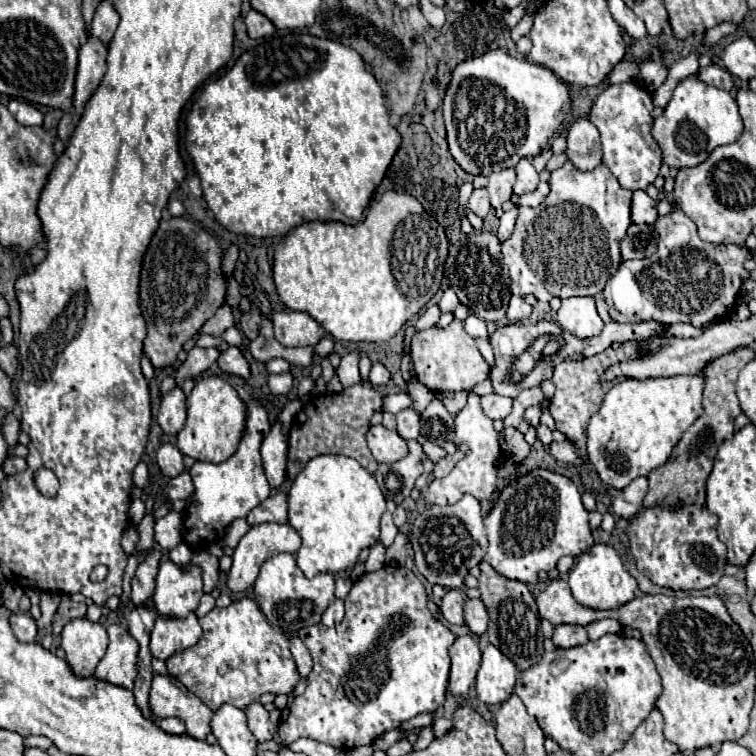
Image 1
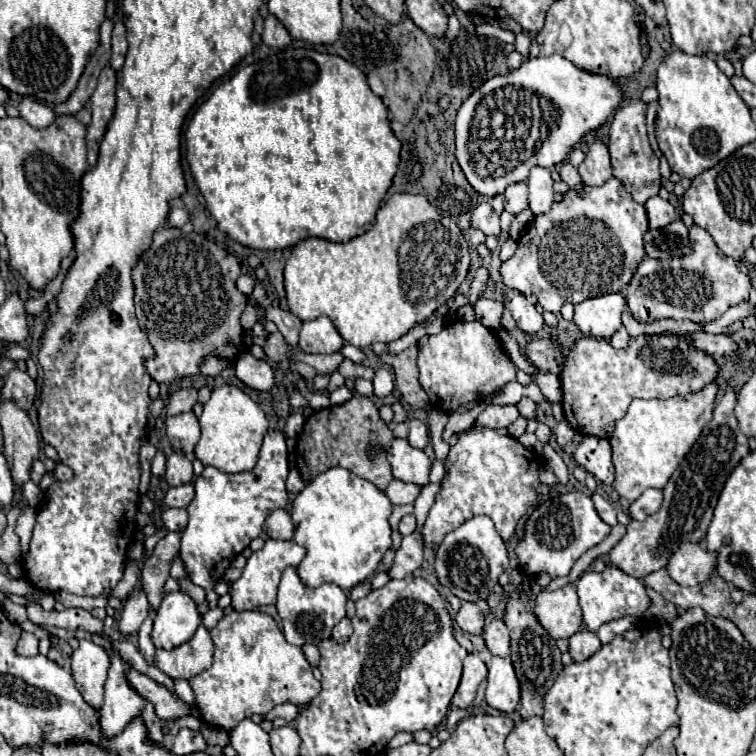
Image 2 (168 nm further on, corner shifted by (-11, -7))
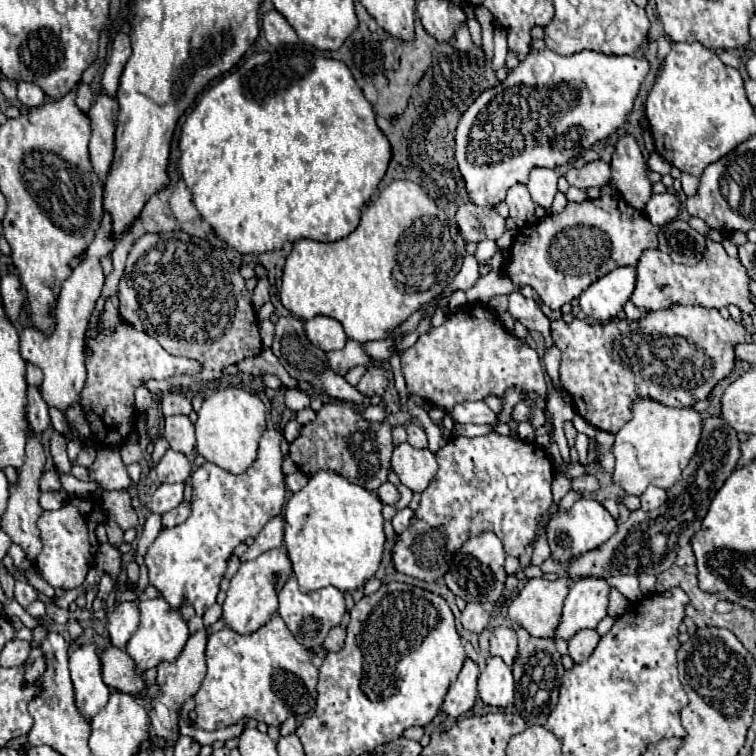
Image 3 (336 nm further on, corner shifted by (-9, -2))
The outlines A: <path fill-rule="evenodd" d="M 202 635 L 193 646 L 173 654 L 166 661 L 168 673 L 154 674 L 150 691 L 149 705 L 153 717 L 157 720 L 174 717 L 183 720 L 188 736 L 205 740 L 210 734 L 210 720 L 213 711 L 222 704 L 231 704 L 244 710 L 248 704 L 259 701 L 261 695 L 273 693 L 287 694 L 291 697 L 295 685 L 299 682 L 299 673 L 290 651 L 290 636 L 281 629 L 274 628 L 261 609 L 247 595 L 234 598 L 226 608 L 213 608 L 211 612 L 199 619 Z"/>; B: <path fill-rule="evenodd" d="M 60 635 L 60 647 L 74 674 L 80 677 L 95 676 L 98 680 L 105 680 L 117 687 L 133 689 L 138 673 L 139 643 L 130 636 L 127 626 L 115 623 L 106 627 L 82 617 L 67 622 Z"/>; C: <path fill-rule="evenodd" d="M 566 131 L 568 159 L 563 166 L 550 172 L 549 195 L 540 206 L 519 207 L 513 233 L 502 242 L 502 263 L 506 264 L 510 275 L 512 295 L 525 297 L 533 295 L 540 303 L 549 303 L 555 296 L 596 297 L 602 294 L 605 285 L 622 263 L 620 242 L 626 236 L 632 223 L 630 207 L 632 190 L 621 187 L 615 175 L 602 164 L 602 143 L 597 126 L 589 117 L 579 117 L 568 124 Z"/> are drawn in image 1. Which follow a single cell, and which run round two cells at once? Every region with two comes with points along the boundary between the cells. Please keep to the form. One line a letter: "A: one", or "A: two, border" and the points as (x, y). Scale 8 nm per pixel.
A: two, border (167, 673), (178, 679), (212, 711)
B: two, border (106, 627), (108, 645), (94, 667), (92, 675)
C: two, border (569, 159), (574, 167), (581, 170), (593, 169), (601, 163)

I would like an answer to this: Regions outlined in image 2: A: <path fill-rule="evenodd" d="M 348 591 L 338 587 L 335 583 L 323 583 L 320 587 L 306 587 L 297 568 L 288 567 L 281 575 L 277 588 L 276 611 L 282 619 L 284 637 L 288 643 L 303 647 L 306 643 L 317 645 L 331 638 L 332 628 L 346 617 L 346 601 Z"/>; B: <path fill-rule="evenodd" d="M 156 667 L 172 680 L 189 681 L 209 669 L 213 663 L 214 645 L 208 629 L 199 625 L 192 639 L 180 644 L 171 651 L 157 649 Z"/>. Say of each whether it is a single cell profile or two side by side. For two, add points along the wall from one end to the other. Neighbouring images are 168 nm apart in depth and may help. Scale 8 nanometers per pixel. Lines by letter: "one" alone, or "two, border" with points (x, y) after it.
A: one
B: one

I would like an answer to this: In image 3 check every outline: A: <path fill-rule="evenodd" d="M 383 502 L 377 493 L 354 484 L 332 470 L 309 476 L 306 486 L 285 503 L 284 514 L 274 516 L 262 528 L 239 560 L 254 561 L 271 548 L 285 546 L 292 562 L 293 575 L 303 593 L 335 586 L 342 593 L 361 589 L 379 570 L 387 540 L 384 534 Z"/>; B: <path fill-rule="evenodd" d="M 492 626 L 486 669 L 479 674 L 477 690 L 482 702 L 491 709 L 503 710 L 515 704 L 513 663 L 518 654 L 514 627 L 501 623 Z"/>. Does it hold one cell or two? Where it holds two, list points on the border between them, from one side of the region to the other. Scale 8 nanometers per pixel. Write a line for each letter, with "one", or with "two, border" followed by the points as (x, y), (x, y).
A: two, border (284, 514), (283, 529), (283, 544)
B: two, border (489, 655), (500, 657), (511, 668)

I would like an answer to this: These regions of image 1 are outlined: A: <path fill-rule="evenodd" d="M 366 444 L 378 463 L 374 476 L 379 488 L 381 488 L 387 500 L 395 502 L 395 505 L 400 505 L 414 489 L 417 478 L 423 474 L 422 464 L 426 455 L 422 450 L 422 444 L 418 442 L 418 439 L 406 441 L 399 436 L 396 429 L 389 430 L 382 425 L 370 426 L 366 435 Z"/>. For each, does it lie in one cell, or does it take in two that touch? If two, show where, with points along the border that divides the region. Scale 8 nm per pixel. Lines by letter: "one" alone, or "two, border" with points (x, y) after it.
A: two, border (408, 441), (405, 455), (392, 463), (378, 463)

